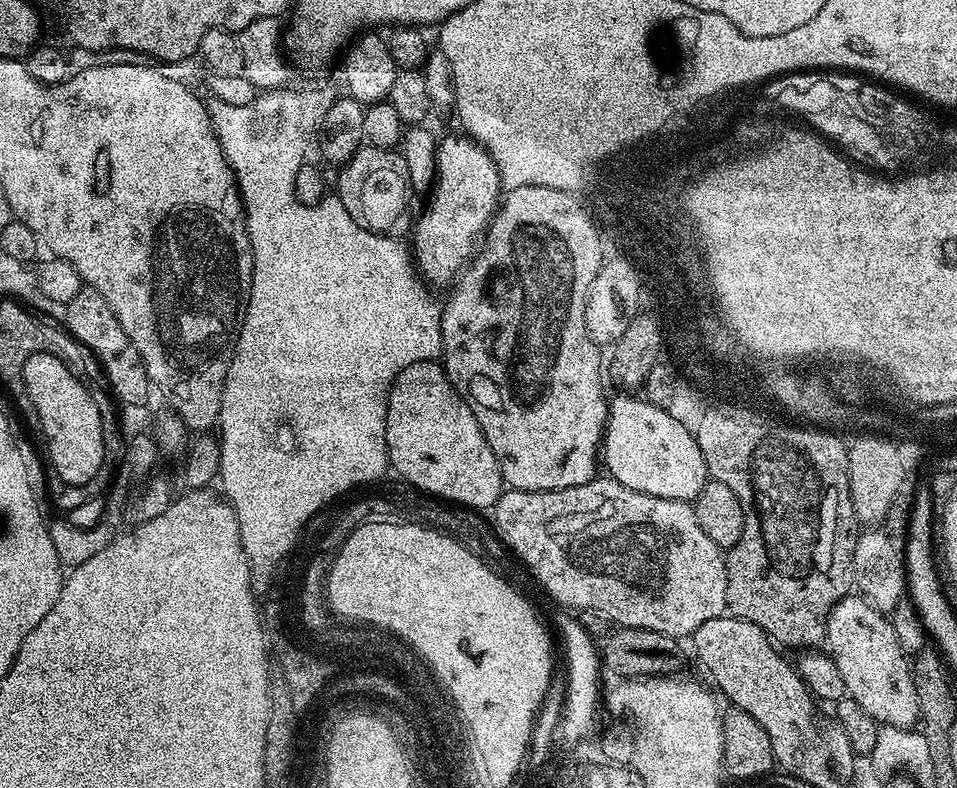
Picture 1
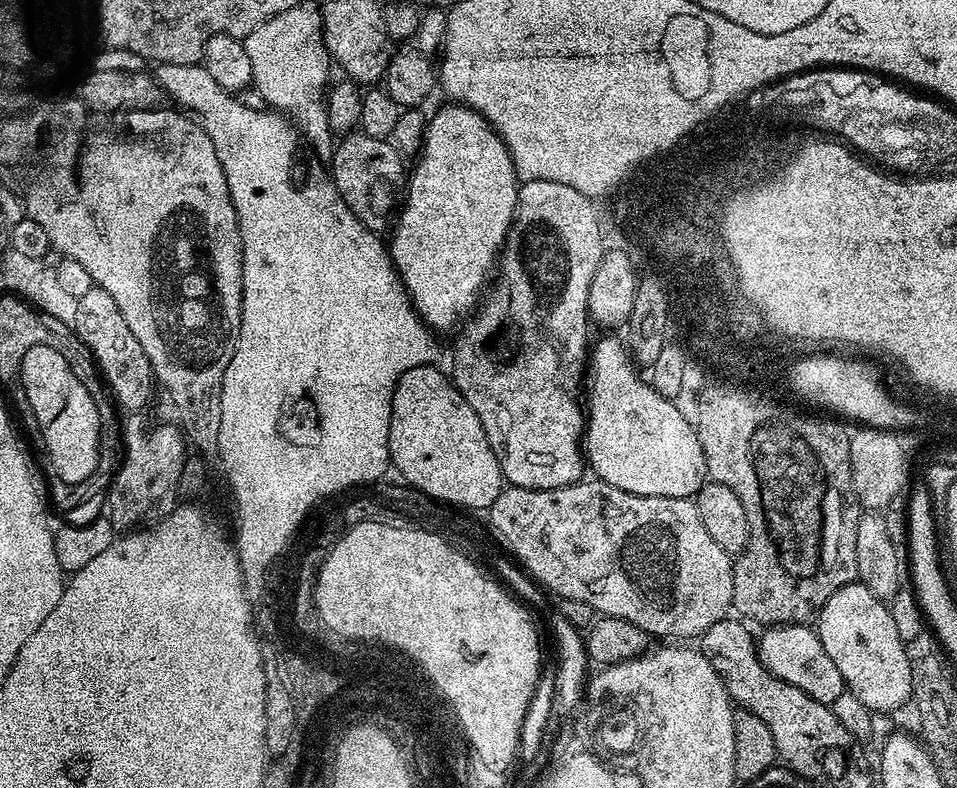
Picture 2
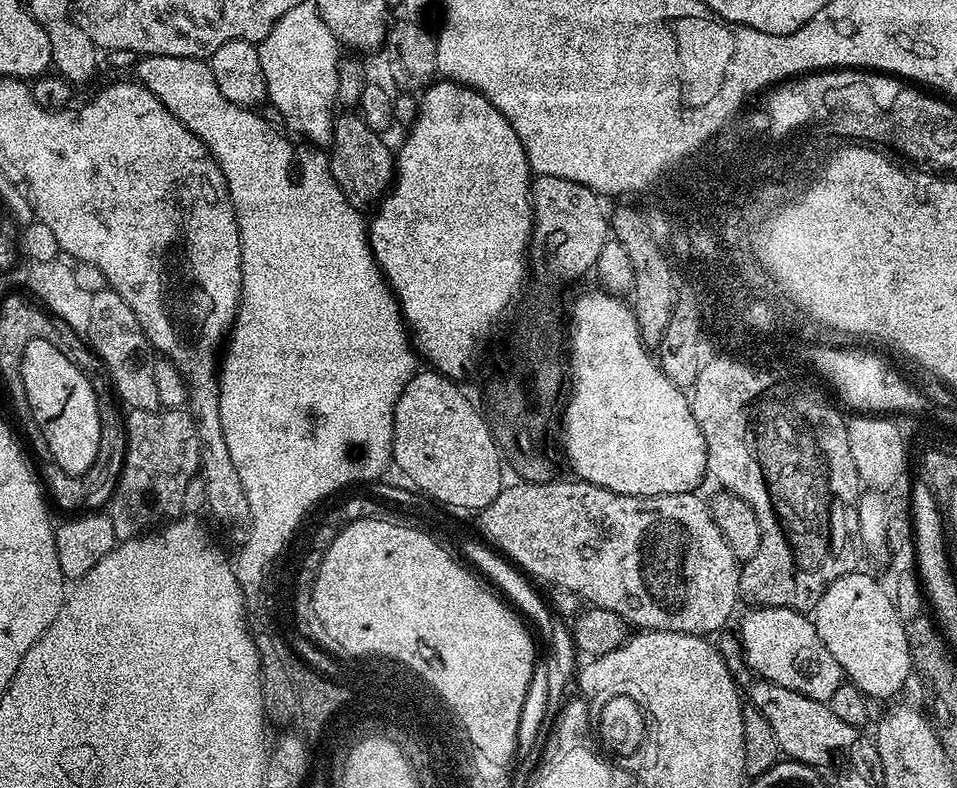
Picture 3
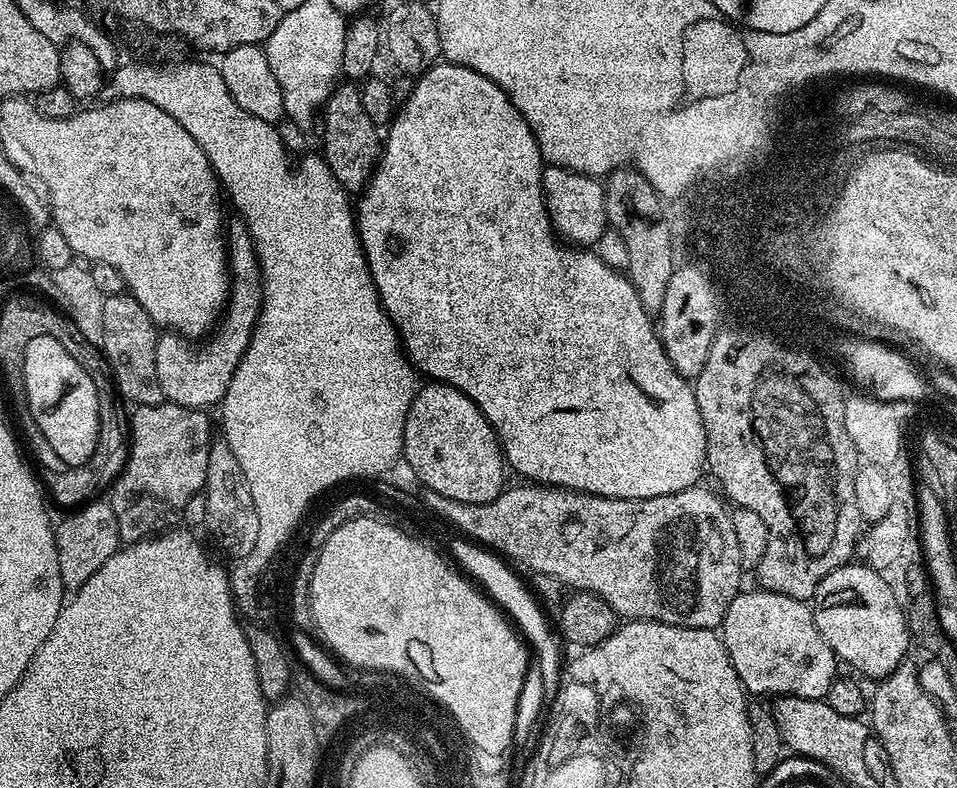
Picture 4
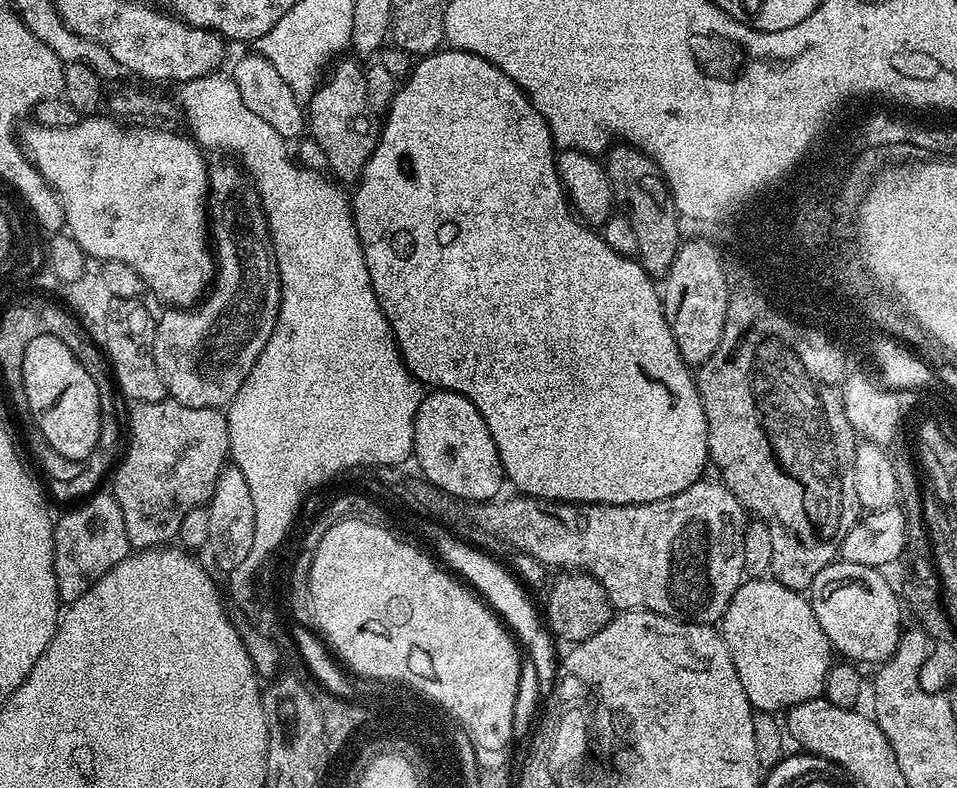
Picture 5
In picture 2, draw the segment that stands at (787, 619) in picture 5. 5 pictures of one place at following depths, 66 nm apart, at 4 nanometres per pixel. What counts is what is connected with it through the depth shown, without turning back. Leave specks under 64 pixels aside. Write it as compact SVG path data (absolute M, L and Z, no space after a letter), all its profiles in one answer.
M773 625L767 627L757 643L757 652L768 672L797 686L815 701L831 706L846 691L838 666L830 659L817 633L807 625Z

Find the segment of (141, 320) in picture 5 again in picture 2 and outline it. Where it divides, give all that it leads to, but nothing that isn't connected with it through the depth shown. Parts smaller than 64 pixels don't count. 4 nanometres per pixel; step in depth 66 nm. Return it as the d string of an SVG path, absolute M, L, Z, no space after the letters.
M93 286L77 302L77 318L74 323L74 336L77 341L85 344L95 360L99 375L108 383L112 396L127 411L139 413L152 400L152 391L158 385L152 374L150 358L142 350L138 338L130 331L126 318L122 318L122 310L114 303L114 298L106 294L106 290Z

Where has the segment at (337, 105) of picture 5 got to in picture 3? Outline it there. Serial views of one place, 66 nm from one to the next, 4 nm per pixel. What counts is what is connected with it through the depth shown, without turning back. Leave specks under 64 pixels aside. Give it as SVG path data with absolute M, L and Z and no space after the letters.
M359 114L335 117L330 148L332 157L326 160L326 164L350 203L375 205L391 189L394 183L394 152L384 145L384 139L381 133L370 130Z

